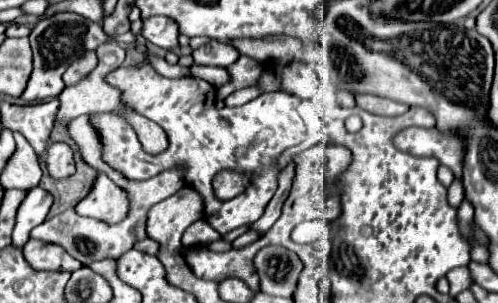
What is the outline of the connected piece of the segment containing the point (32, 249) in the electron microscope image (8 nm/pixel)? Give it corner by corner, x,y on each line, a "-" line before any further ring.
30,239
24,245
24,259
30,263
30,267
38,271
76,271
82,267
72,255
68,255
62,247
50,245
44,241

